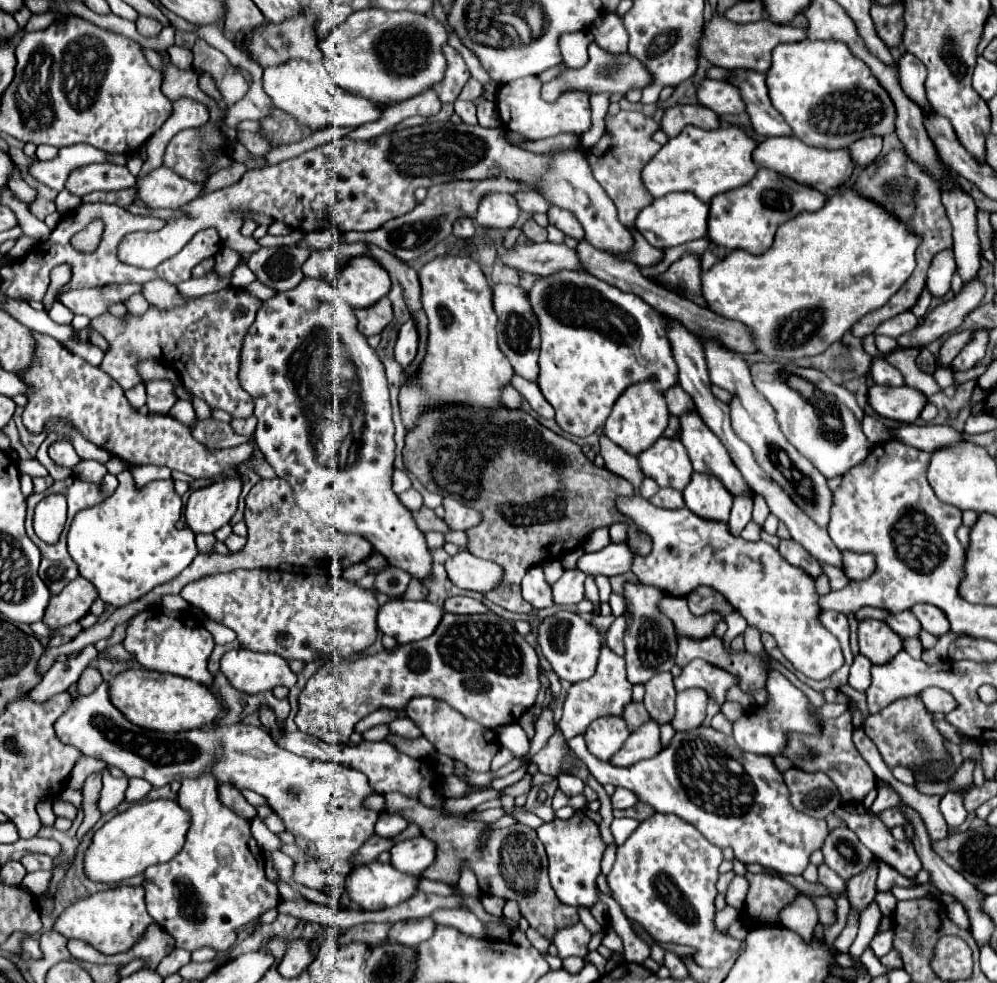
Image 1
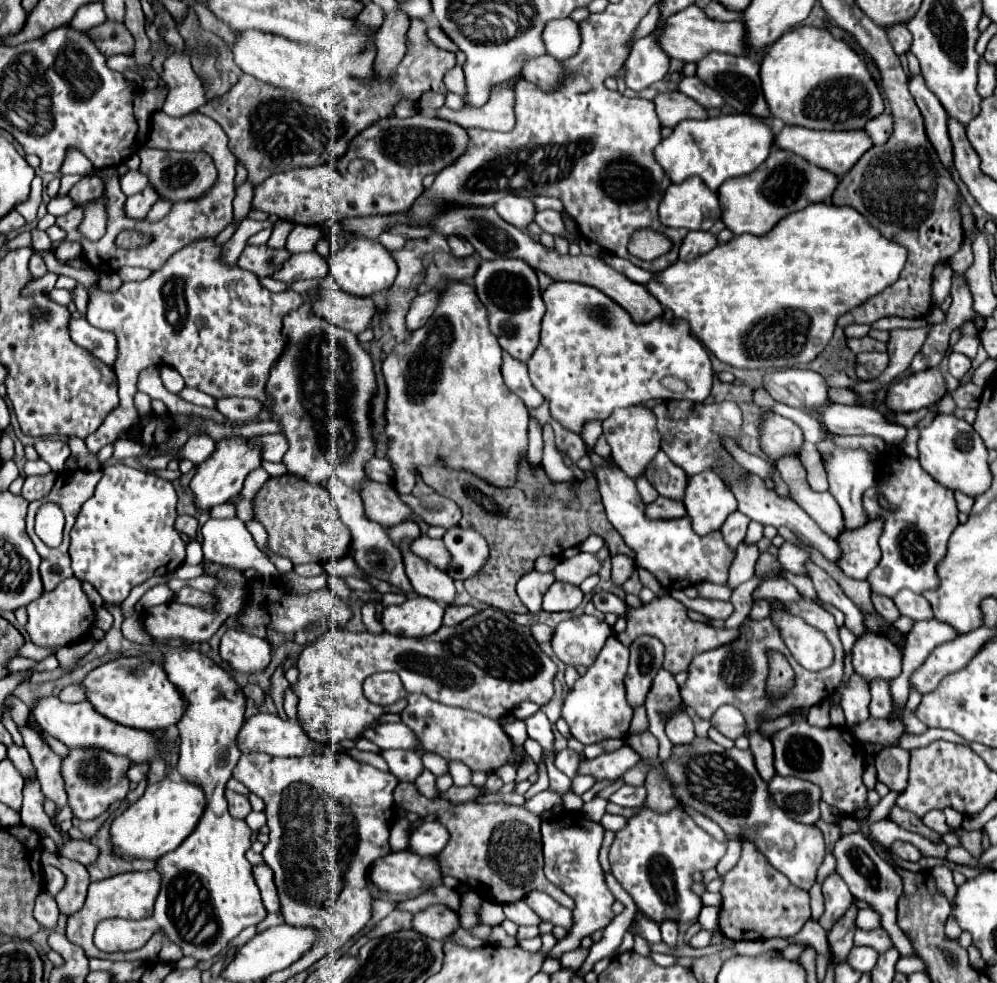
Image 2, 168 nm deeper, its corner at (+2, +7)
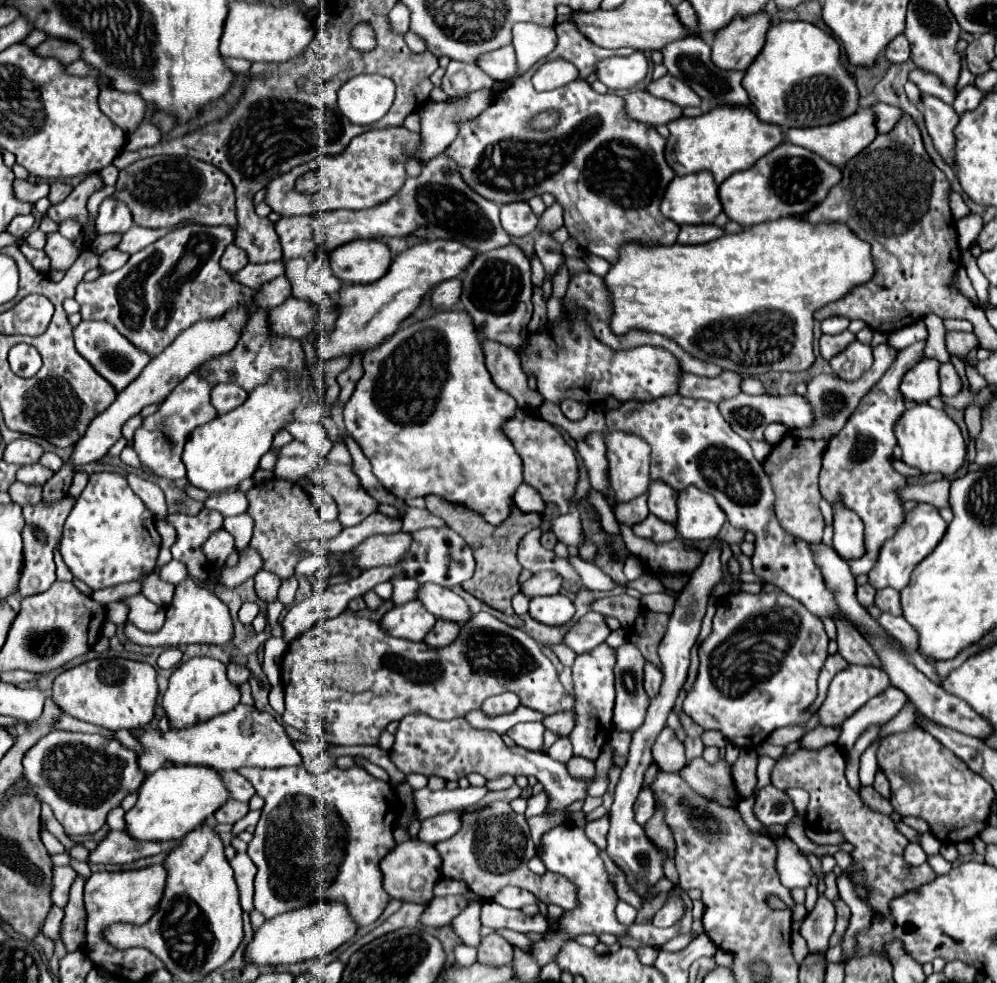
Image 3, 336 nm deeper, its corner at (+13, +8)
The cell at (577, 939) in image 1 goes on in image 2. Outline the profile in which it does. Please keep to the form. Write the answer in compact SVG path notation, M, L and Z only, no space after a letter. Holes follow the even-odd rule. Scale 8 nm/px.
M529 892L525 896L525 902L541 918L541 922L561 926L567 932L573 928L573 912L569 908L563 908L559 902L551 900L551 896L543 892Z

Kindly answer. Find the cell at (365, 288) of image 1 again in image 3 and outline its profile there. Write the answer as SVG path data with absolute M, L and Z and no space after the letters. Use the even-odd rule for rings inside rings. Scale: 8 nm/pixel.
M358 239L330 253L330 265L344 283L374 283L392 265L392 253L378 239Z

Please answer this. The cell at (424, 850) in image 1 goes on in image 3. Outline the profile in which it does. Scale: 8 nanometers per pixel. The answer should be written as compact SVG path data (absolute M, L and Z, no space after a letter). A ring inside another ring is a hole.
M446 811L446 813L424 819L418 839L426 841L426 843L434 843L434 845L444 839L450 839L460 829L462 815L464 815L464 811Z

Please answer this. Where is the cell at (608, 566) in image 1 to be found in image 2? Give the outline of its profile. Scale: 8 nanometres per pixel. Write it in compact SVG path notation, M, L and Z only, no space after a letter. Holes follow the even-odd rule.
M579 552L573 558L565 558L555 566L555 580L571 582L571 584L581 584L587 576L597 574L601 570L603 562L597 558L597 554L589 552Z

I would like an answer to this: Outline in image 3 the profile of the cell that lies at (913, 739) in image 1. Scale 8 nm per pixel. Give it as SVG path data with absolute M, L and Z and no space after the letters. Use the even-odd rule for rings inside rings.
M816 727L812 731L806 731L802 735L802 739L800 739L800 747L810 749L810 751L816 751L816 749L826 747L830 743L836 743L836 735L840 735L838 731L840 729L836 729L836 731L824 731L822 727Z

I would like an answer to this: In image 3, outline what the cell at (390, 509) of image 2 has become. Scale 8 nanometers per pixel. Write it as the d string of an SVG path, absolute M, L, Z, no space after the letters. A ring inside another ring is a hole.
M322 459L314 471L304 475L304 479L310 479L314 485L332 495L340 511L338 521L344 527L362 523L370 513L378 509L378 503L360 487L360 481L352 473L350 465Z

